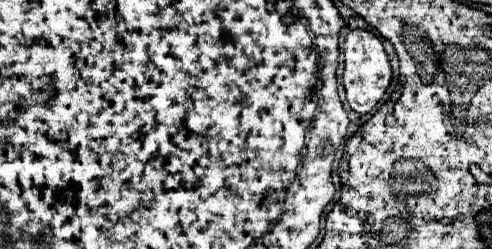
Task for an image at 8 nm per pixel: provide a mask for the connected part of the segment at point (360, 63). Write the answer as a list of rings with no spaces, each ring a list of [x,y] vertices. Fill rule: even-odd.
[[[351,30],[345,38],[343,48],[345,48],[343,82],[345,82],[345,90],[347,90],[347,104],[351,106],[351,110],[355,110],[359,114],[367,114],[383,98],[383,94],[393,78],[393,70],[391,70],[387,52],[383,48],[383,42],[373,32],[363,32],[363,30]]]

